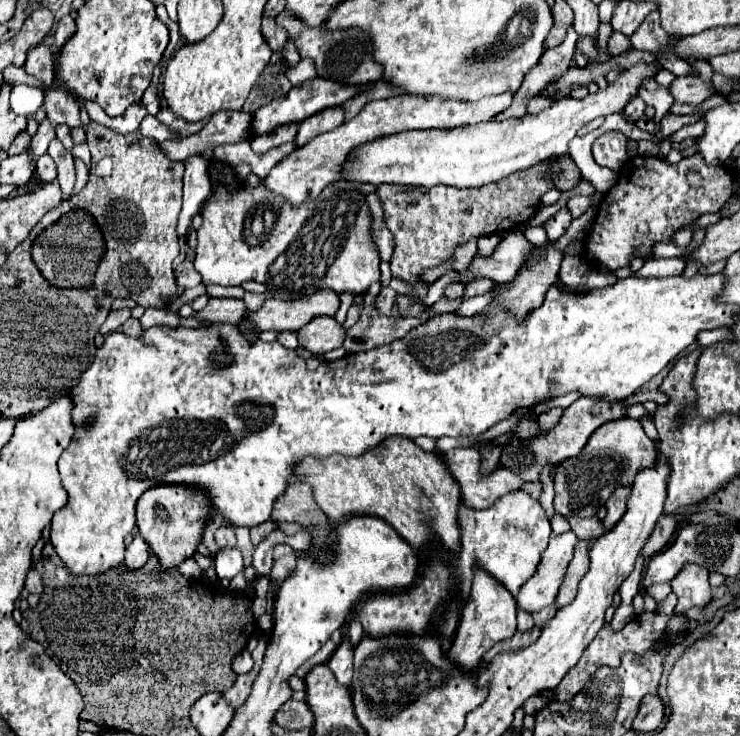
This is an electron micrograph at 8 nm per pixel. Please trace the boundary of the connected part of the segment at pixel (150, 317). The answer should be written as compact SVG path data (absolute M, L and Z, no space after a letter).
M147 308L139 322L143 328L149 328L149 326L171 326L171 328L175 328L175 326L179 326L179 316L171 314L167 310Z

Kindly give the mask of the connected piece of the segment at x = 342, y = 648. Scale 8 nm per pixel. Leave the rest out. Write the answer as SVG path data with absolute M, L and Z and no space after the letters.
M343 638L343 642L335 650L335 654L331 656L329 668L335 674L339 684L351 686L351 678L353 678L353 646L351 646L351 642L347 638Z

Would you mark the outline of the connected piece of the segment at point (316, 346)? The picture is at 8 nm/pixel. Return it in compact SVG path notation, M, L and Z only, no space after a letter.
M317 316L297 332L299 346L309 350L315 356L339 348L343 344L345 328L331 316Z

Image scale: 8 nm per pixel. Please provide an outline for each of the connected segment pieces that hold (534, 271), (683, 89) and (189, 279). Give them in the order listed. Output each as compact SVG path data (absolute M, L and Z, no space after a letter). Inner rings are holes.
M553 244L535 248L533 256L529 256L527 264L519 270L515 282L511 282L511 286L505 292L501 292L495 298L495 302L505 304L507 310L511 310L519 320L523 320L523 316L529 310L543 304L547 288L559 282L557 274L559 274L561 258L563 254L555 250ZM541 252L545 254L541 256Z
M699 76L675 78L675 82L669 86L669 92L675 98L675 102L697 106L697 104L701 104L705 98L709 98L713 94L713 84L703 82Z
M183 262L175 268L175 278L177 278L177 284L183 286L183 288L193 288L197 284L201 284L201 276L195 272L193 264L191 262Z

